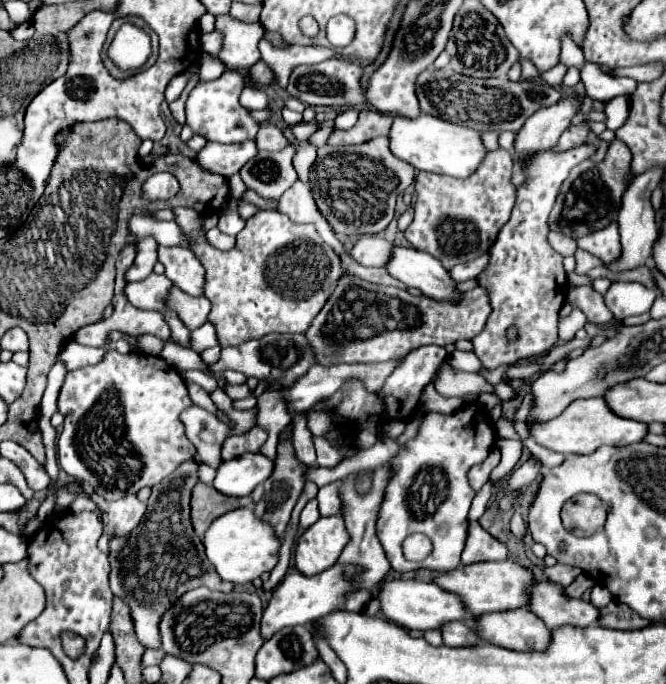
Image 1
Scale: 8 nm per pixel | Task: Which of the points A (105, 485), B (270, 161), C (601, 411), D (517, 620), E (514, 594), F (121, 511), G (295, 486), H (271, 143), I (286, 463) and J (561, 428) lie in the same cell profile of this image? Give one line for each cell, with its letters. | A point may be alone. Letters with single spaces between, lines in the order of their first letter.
A
B
C J
D
E
F
G I
H

